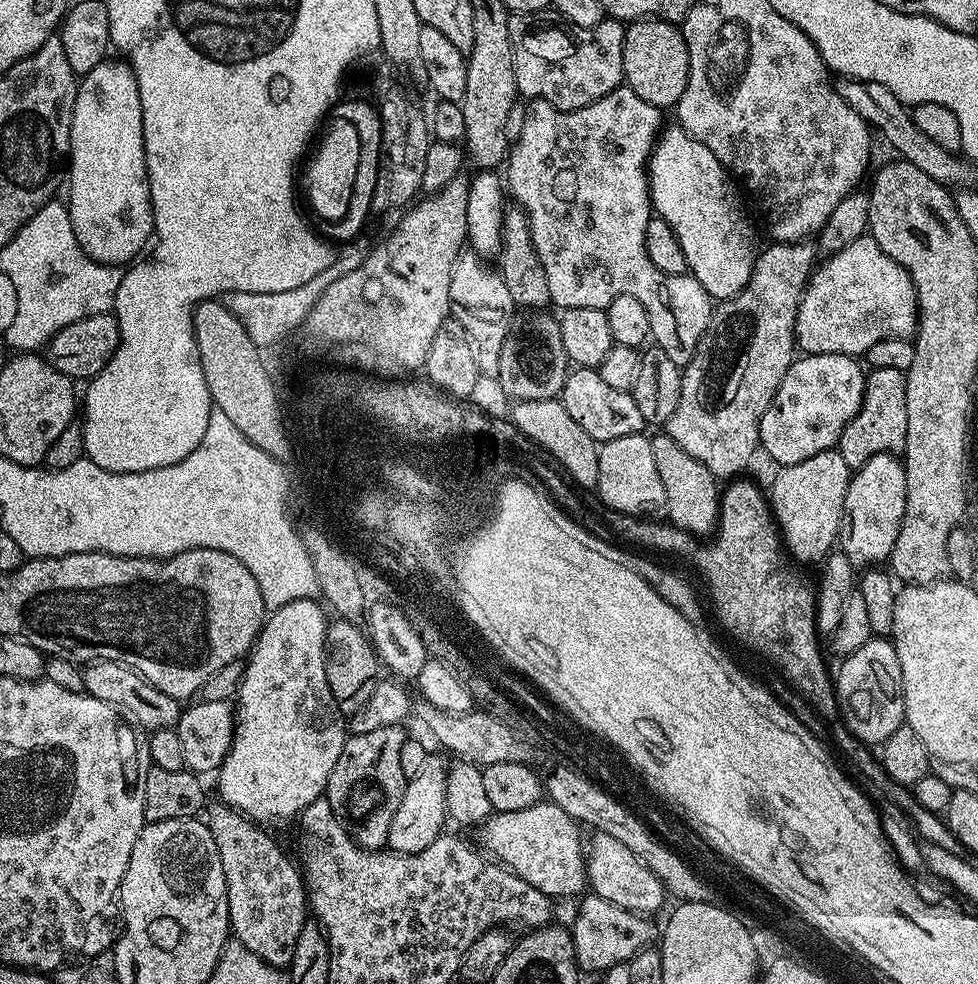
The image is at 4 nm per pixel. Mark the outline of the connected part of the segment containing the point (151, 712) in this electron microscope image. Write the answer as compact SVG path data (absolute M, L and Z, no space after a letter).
M94 660L83 665L84 691L102 702L119 710L137 729L145 728L145 733L157 732L159 728L170 728L180 718L181 701L170 694L162 694L150 681L139 676L132 668L113 660Z

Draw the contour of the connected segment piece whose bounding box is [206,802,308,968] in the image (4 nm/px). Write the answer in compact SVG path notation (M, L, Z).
M223 802L207 807L206 823L218 847L222 870L226 879L229 929L233 937L251 953L279 968L291 965L295 943L308 919L307 892L299 867L284 854L277 842L243 813Z

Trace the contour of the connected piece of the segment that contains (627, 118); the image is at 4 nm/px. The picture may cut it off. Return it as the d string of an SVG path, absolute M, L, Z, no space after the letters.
M627 86L615 88L613 92L606 94L590 106L570 110L569 112L558 110L554 106L550 106L550 102L545 100L534 100L527 106L529 108L524 112L524 121L520 124L520 133L517 136L515 133L508 149L506 188L511 199L513 196L516 199L513 201L523 208L528 215L530 234L534 238L534 248L538 250L538 258L542 262L542 267L546 270L546 282L550 282L552 304L555 307L558 306L557 309L560 310L577 308L578 306L607 309L608 304L614 302L614 298L618 298L618 294L631 294L634 298L638 298L638 302L642 302L642 306L646 306L646 314L650 314L651 339L654 341L655 347L666 350L666 354L670 354L670 362L681 366L688 364L690 358L694 358L694 350L698 346L702 334L706 334L706 330L710 326L714 301L708 295L707 290L691 274L682 276L662 274L662 270L658 270L658 266L654 266L654 262L650 262L650 254L646 254L646 226L652 221L654 215L652 194L648 190L646 169L652 149L656 147L658 133L662 128L662 123L660 124L661 109L642 102L642 98L638 98L638 94L634 94L634 90L630 90Z

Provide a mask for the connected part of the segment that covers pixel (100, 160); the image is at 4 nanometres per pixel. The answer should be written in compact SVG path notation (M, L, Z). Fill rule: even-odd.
M106 58L94 70L90 70L79 81L76 90L76 101L74 102L74 114L70 126L70 146L68 147L70 159L66 165L66 203L70 214L70 226L74 230L74 238L82 246L82 250L91 260L97 260L99 264L115 264L117 266L128 266L137 259L136 256L144 248L144 243L151 241L154 236L154 225L152 223L152 195L148 185L148 163L144 157L144 119L142 118L142 102L138 94L138 82L134 78L132 68L123 59Z

